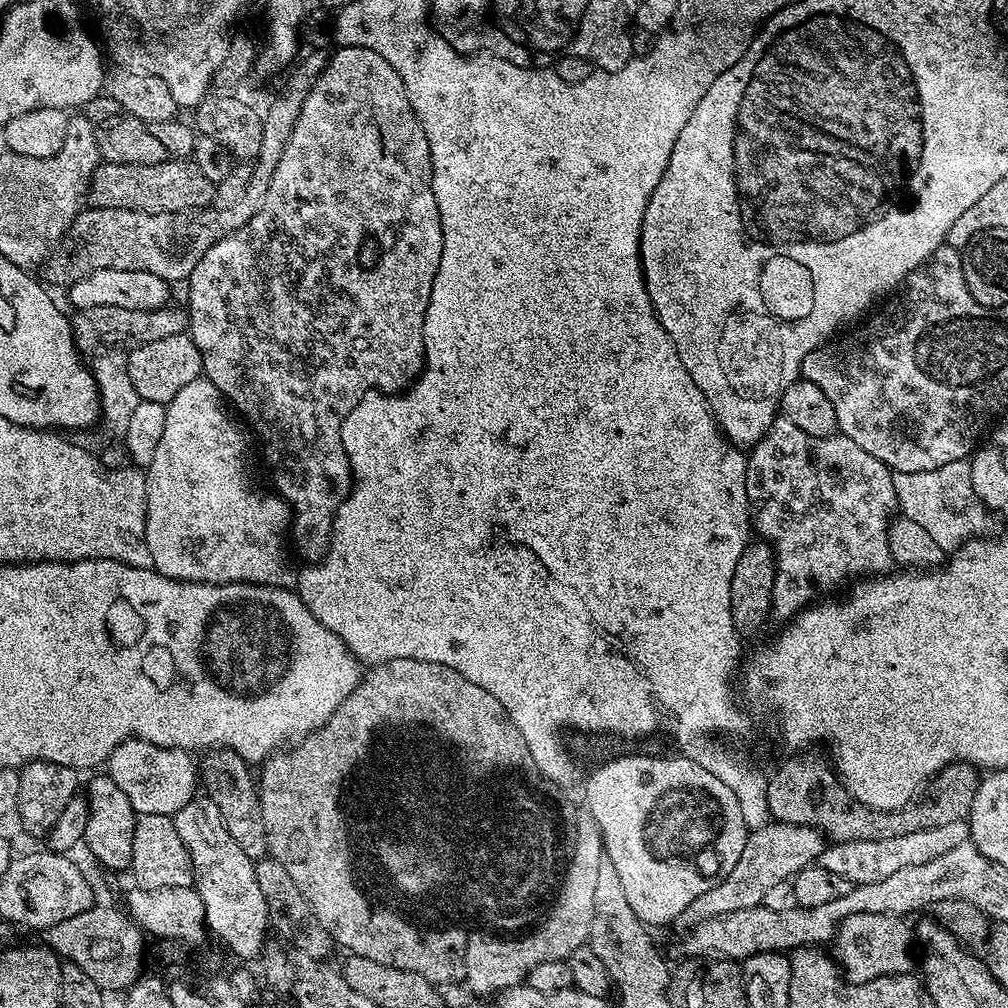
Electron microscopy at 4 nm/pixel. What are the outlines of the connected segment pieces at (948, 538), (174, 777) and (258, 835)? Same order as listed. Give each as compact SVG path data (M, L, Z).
M968 460L938 466L938 470L922 470L914 474L893 475L894 494L903 519L918 522L926 530L929 541L945 550L955 550L973 539L984 524L986 509L972 485L972 465Z
M129 738L117 745L116 749L108 755L106 761L107 775L111 776L114 782L118 782L118 790L130 798L130 806L137 814L162 814L163 816L175 817L182 806L186 806L197 795L198 788L198 764L191 755L183 748L163 748L154 742Z
M217 748L209 751L202 760L202 784L208 787L207 795L222 810L222 818L226 822L226 830L230 830L230 838L246 850L252 861L261 859L268 852L268 843L264 837L264 827L260 817L260 798L258 784L254 779L253 769L248 761L243 760L230 748Z

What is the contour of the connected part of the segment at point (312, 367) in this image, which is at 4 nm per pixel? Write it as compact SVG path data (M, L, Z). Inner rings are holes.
M340 46L335 50L337 52L333 54L332 60L330 56L330 59L325 63L319 76L316 77L312 87L308 89L308 95L304 97L304 104L300 107L300 117L296 119L296 124L292 128L292 136L288 139L287 146L284 147L284 153L274 172L270 190L266 194L266 206L262 206L262 210L258 210L258 214L254 214L254 218L250 218L250 222L246 226L242 226L234 234L222 238L214 246L210 246L210 250L206 250L206 254L202 254L202 262L198 262L198 266L194 266L192 273L186 277L186 285L188 284L188 304L186 303L186 311L190 321L190 335L204 358L203 375L218 386L220 395L226 398L227 403L231 405L231 407L233 404L233 406L252 423L252 428L256 431L256 436L260 439L261 446L264 447L264 456L268 459L269 466L272 467L272 476L276 479L277 484L275 487L278 489L279 495L288 501L294 513L290 529L291 543L294 545L295 551L297 548L297 550L305 556L305 561L308 562L319 562L323 560L324 555L328 553L328 545L332 538L332 519L336 517L338 506L348 496L349 492L351 492L354 483L351 465L348 462L347 456L344 455L343 437L337 433L337 425L336 428L334 426L335 420L336 423L337 421L343 422L346 414L350 414L350 410L354 410L354 406L358 406L358 402L367 397L368 393L373 390L396 392L407 389L426 367L424 319L426 318L428 303L430 302L430 290L432 289L432 283L434 282L436 271L440 265L442 246L444 245L444 235L440 229L440 211L438 210L438 202L434 198L434 190L432 189L432 155L430 154L430 146L428 145L424 128L416 116L416 111L412 109L408 91L402 82L402 78L398 74L398 70L394 70L394 66L390 66L390 62L386 62L386 58L382 58L382 54L378 54L369 48ZM367 236L373 236L373 238L376 239L377 246L380 247L380 261L378 261L373 268L364 268L363 262L360 261L360 247L363 246L364 239L366 239Z

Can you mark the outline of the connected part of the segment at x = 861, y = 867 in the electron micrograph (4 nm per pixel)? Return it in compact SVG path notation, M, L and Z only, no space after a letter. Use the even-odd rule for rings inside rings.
M963 819L948 822L943 826L911 831L910 834L898 835L895 838L842 840L829 843L820 853L818 864L819 867L839 874L841 878L846 878L853 885L880 882L887 875L900 870L902 866L918 866L938 858L941 854L946 854L955 846L965 843L968 835L968 824Z

